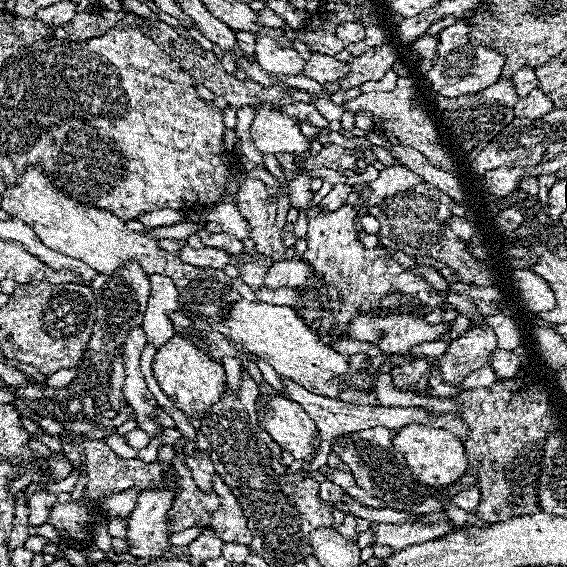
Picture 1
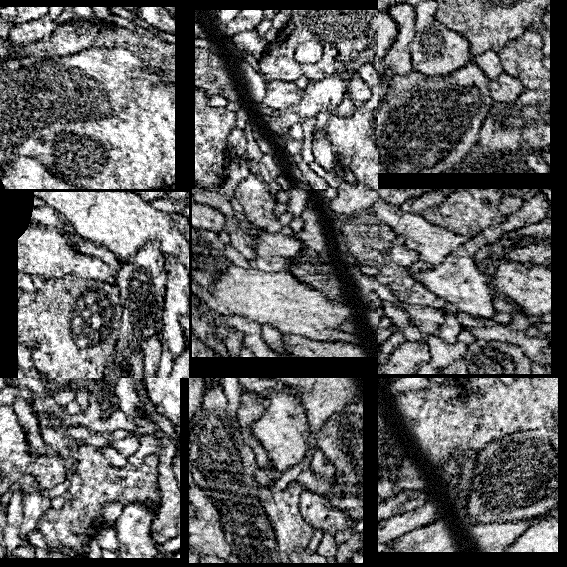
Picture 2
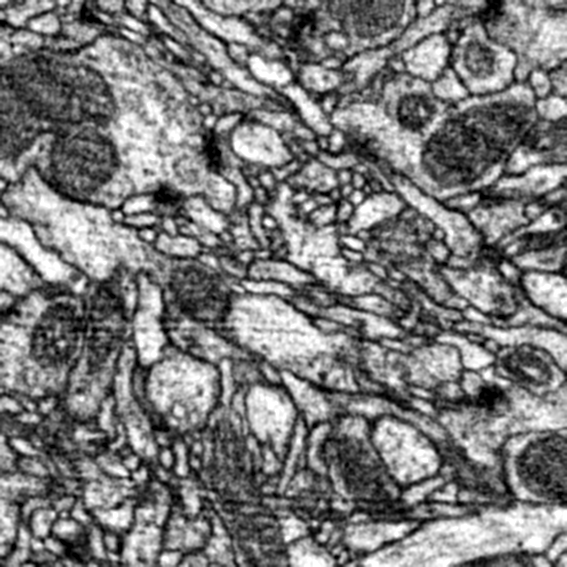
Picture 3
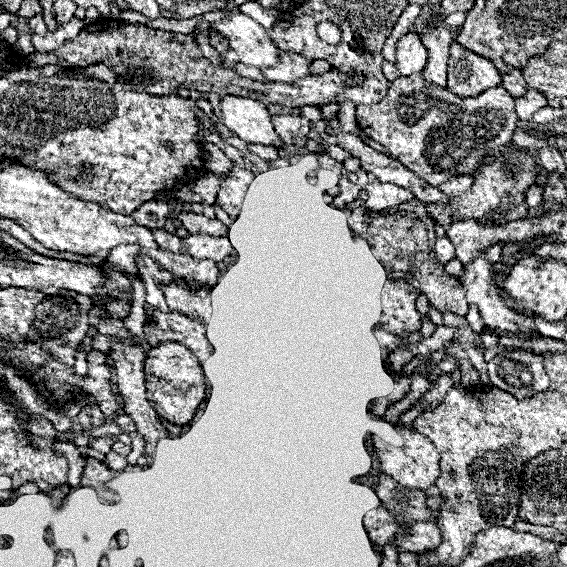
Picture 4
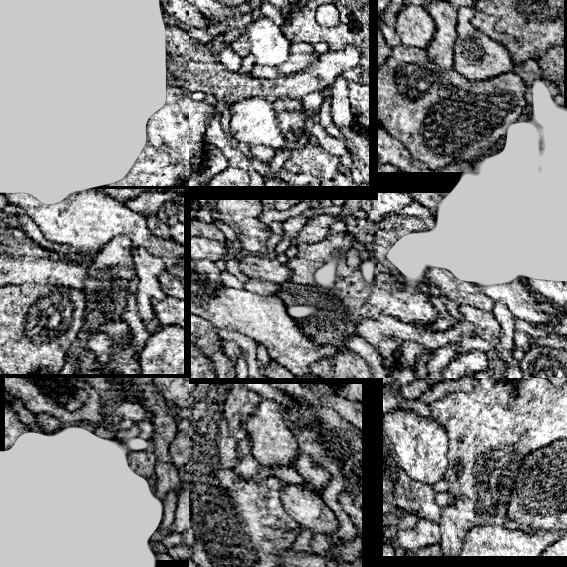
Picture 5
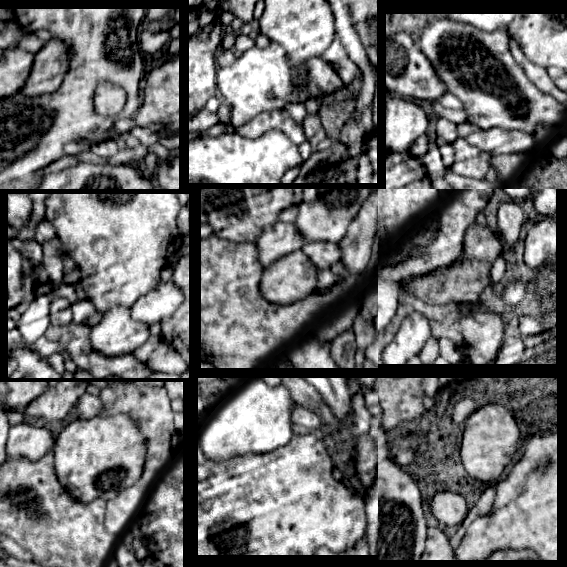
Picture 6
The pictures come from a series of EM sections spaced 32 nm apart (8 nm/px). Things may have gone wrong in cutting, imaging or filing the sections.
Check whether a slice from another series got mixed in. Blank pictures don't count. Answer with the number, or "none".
6

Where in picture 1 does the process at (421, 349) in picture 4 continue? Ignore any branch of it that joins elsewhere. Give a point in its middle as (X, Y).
(400, 335)

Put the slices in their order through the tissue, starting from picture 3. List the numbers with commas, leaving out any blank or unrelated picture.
3, 1, 2, 5, 4

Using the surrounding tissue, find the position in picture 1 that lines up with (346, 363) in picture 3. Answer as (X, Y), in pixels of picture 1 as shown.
(368, 382)

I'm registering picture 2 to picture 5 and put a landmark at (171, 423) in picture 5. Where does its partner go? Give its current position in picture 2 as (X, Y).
(168, 439)

